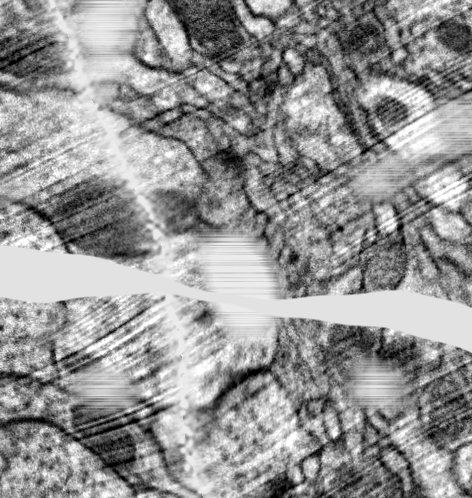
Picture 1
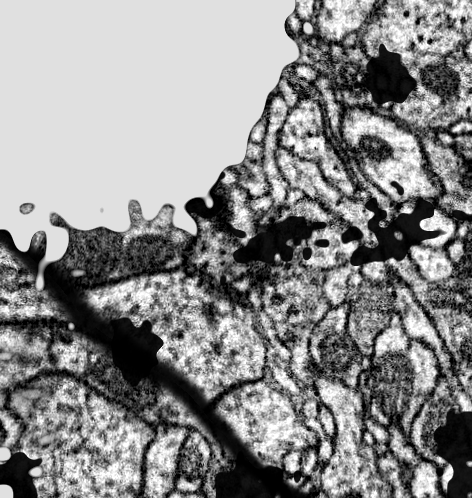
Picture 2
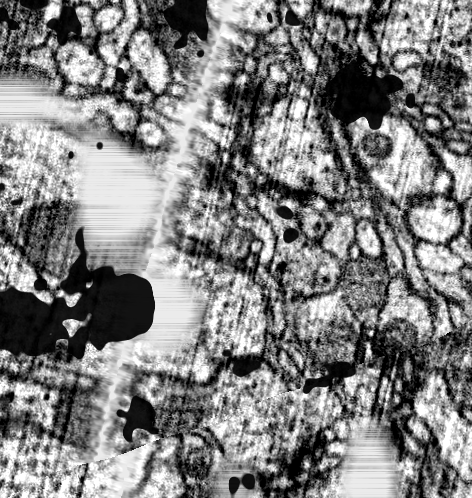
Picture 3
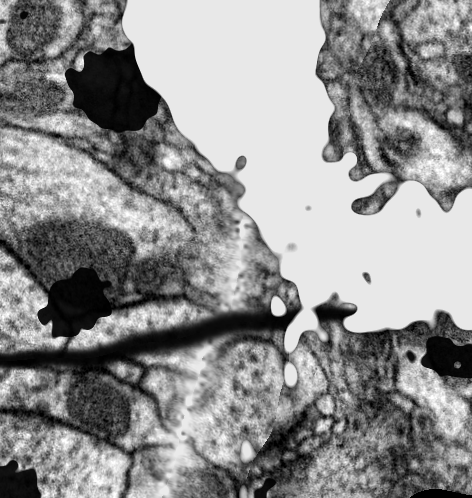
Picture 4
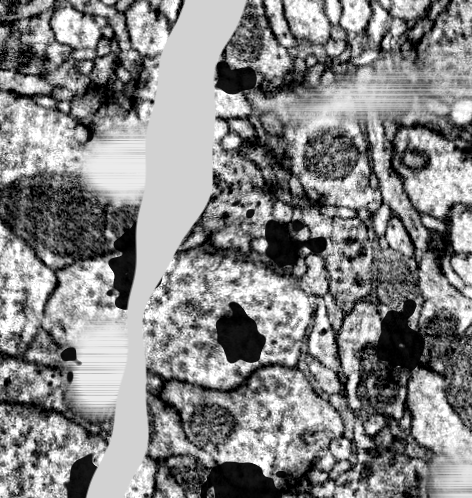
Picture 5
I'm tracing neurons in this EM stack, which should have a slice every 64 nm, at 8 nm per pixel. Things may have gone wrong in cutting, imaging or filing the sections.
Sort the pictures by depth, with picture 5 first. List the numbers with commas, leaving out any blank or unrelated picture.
5, 4, 3, 1, 2

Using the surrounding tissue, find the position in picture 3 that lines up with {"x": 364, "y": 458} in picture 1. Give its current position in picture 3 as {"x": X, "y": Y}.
{"x": 393, "y": 427}

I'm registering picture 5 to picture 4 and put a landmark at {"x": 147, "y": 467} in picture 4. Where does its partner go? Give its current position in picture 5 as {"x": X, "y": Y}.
{"x": 173, "y": 474}

